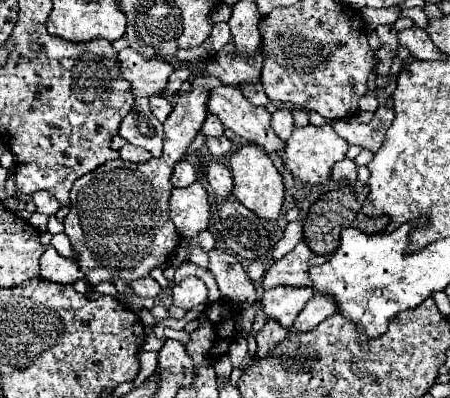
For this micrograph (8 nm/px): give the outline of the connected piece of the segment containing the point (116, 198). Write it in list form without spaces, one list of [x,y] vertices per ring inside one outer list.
[[[189,87],[189,91],[177,99],[177,105],[163,123],[165,139],[159,159],[151,157],[145,163],[111,159],[73,183],[63,233],[73,245],[73,261],[85,275],[89,295],[101,281],[111,283],[113,279],[123,279],[129,285],[141,277],[149,277],[155,267],[165,267],[177,245],[181,245],[183,239],[169,219],[169,195],[173,189],[171,173],[209,115],[207,97],[209,89]]]

